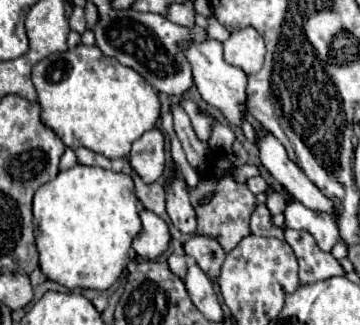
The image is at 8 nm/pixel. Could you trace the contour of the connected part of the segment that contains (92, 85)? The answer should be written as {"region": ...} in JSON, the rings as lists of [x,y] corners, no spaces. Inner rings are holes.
{"region":[[[75,46],[61,54],[51,54],[33,66],[31,80],[35,84],[39,104],[41,104],[41,122],[51,128],[65,146],[79,148],[85,146],[105,158],[125,158],[131,150],[131,144],[145,134],[147,130],[155,128],[159,120],[159,98],[149,82],[145,82],[135,70],[121,66],[115,58],[107,58],[101,54],[97,46]]]}

